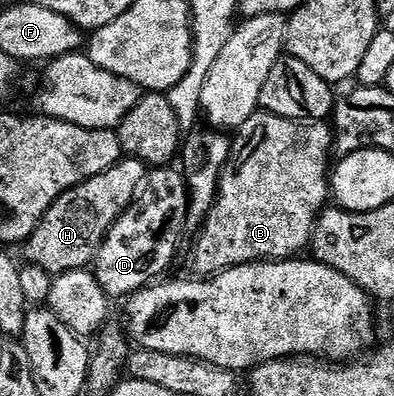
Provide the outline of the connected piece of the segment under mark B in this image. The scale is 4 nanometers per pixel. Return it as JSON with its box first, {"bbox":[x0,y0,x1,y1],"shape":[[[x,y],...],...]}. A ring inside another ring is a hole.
{"bbox":[193,110,335,277],"shape":[[[258,110],[238,135],[215,205],[193,247],[193,267],[201,277],[244,263],[300,256],[310,246],[317,217],[331,199],[329,151],[331,155],[335,147],[335,132],[328,122],[284,119]]]}

